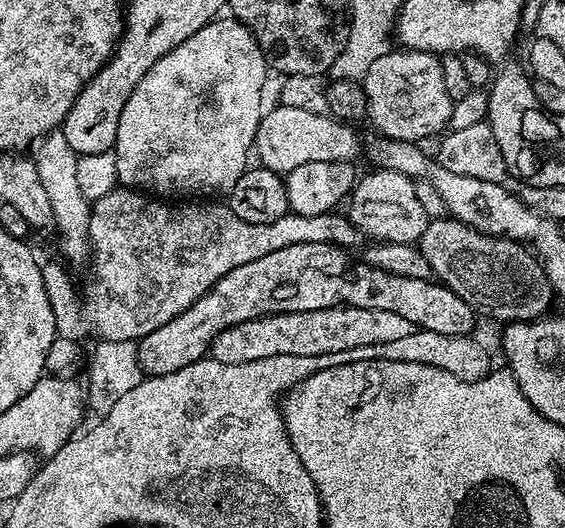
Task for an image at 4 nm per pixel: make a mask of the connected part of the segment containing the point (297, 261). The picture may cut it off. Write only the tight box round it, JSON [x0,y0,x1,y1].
[136,241,477,377]

